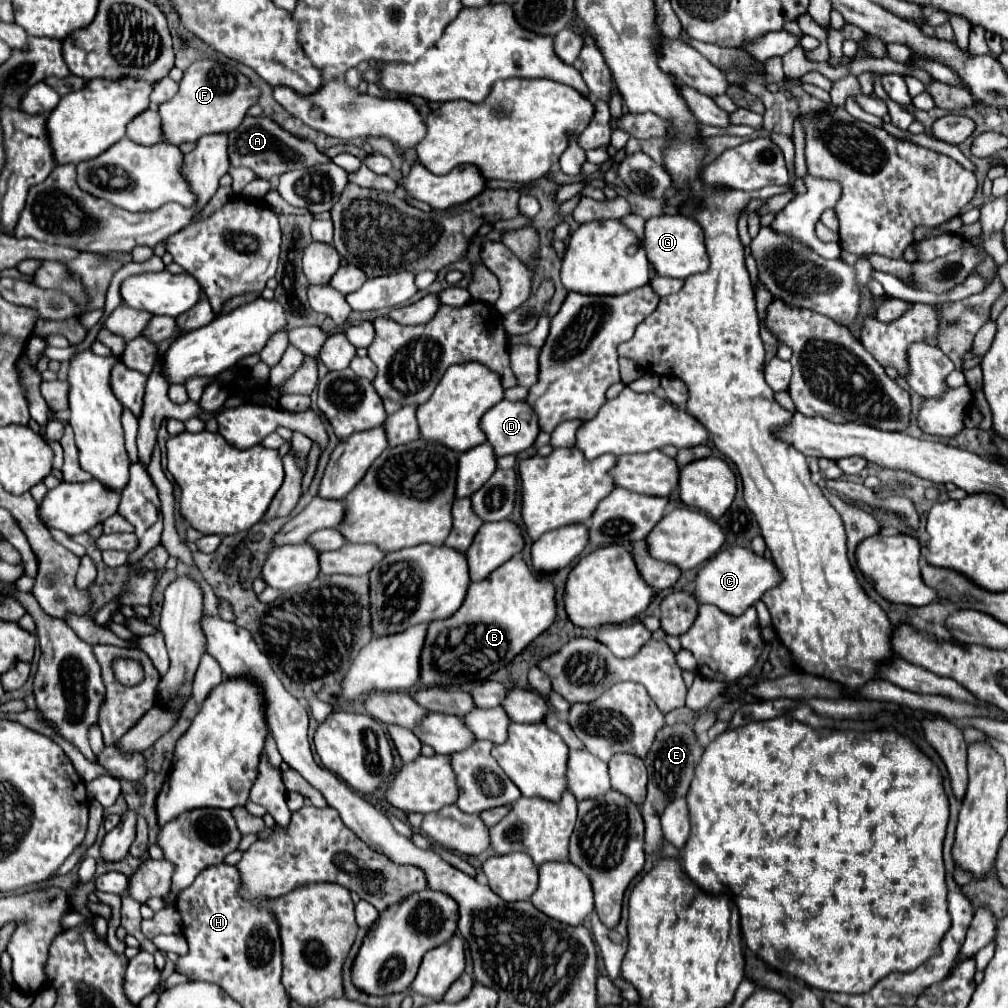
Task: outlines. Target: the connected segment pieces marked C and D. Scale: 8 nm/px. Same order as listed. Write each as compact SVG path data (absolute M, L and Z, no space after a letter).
M729 547L725 551L719 551L699 569L693 581L693 597L699 605L715 605L727 615L741 615L747 607L755 605L755 601L761 599L763 591L771 589L779 581L781 575L773 567L771 559L759 557L745 547Z
M499 401L483 415L481 429L497 457L529 449L539 435L537 415L527 401Z

